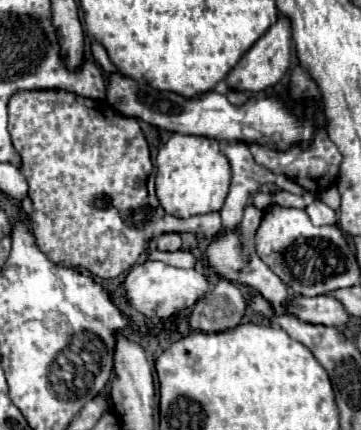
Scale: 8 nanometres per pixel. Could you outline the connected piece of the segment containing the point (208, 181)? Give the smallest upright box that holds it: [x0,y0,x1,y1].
[150,134,231,218]

